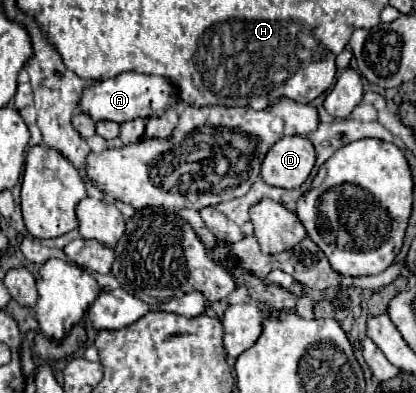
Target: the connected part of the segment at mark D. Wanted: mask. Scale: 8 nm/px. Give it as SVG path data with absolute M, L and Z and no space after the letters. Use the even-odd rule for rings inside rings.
M282 137L264 157L260 175L268 185L296 189L308 179L314 163L316 151L308 137Z

